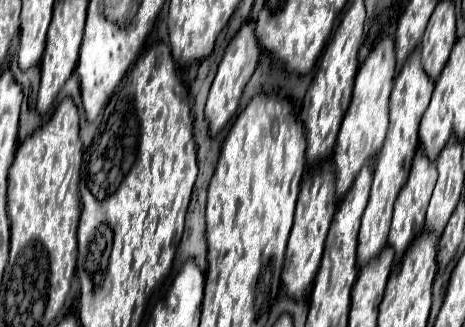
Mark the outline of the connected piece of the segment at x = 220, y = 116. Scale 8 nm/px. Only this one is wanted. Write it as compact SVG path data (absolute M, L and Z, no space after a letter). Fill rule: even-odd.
M250 20L230 40L230 44L228 44L228 48L224 52L224 58L222 58L222 62L218 66L216 78L212 82L210 94L208 94L208 102L206 102L204 114L206 114L206 120L210 124L210 134L212 136L216 136L228 124L228 120L236 114L242 90L244 90L246 82L250 80L250 76L252 76L252 72L254 72L254 68L258 64L258 58L260 58L260 44L258 44L258 38L256 38L254 20Z

